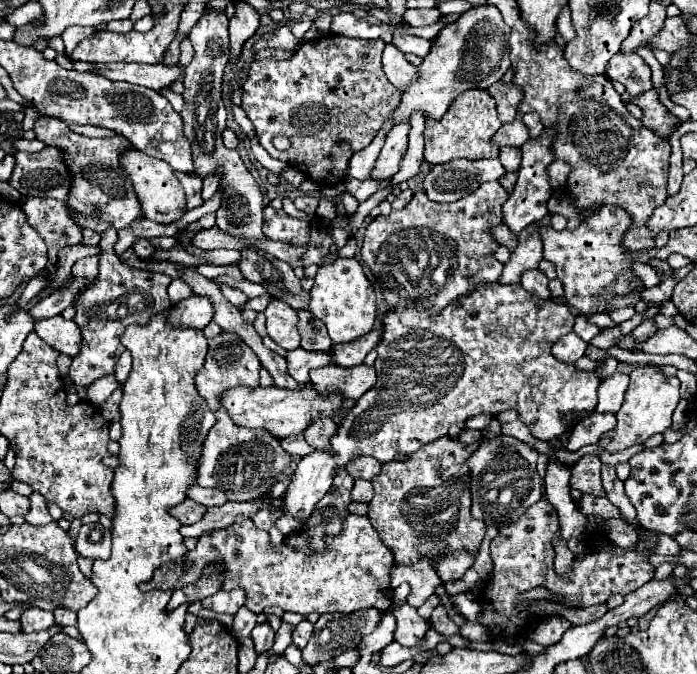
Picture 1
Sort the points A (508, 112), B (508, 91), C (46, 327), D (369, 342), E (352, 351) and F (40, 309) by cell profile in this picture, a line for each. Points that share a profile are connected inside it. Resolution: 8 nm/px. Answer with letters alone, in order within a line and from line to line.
A B
C
D E
F

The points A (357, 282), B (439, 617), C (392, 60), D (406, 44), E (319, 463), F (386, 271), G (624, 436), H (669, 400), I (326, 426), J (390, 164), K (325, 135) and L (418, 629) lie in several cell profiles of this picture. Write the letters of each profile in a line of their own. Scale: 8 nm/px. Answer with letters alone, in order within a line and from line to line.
A
B
C
D
E
F
G H
I
J
K
L

